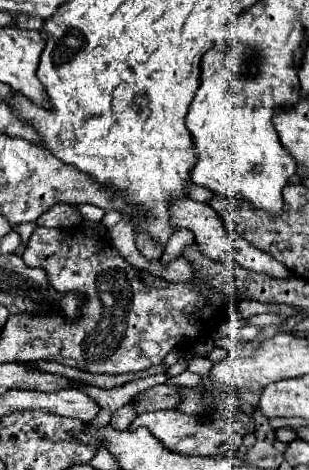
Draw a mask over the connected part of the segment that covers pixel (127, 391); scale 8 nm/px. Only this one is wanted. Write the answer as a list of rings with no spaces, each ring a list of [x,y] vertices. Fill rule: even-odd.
[[[151,375],[151,377],[145,377],[145,379],[135,379],[135,381],[129,381],[121,387],[115,387],[115,389],[99,389],[99,387],[91,387],[91,385],[85,385],[83,383],[75,385],[77,389],[81,389],[85,395],[89,395],[91,399],[95,399],[99,403],[99,407],[103,407],[99,411],[99,415],[89,423],[93,425],[95,429],[101,429],[105,423],[109,423],[111,419],[111,413],[121,409],[125,405],[125,401],[131,401],[131,397],[137,393],[137,391],[145,391],[153,385],[161,385],[167,381],[167,375]]]

